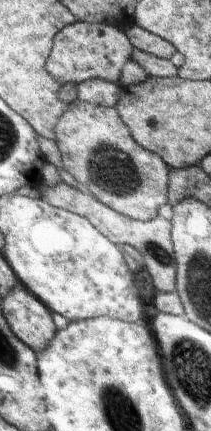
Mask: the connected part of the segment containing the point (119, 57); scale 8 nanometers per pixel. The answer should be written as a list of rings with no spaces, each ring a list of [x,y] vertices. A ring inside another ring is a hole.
[[[76,21],[54,36],[50,56],[46,60],[46,70],[54,76],[58,84],[80,84],[100,78],[119,83],[123,66],[131,60],[134,47],[124,31],[106,23],[83,23]]]

